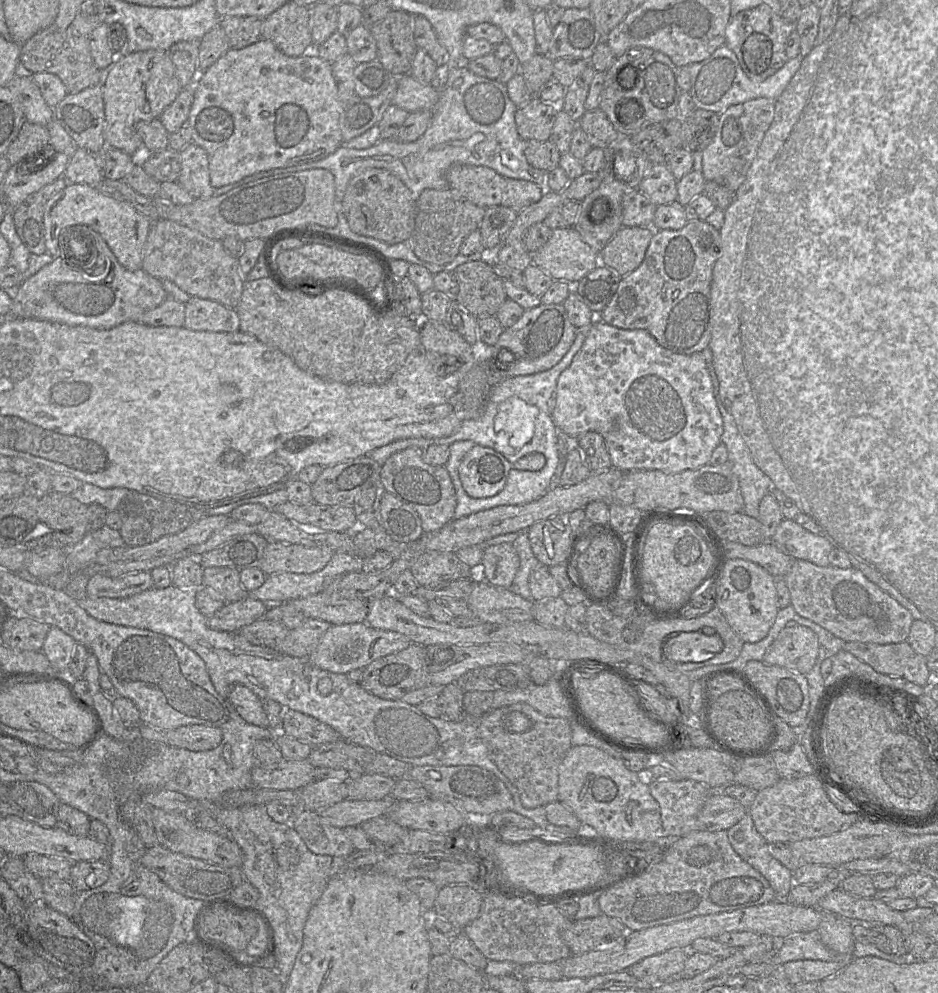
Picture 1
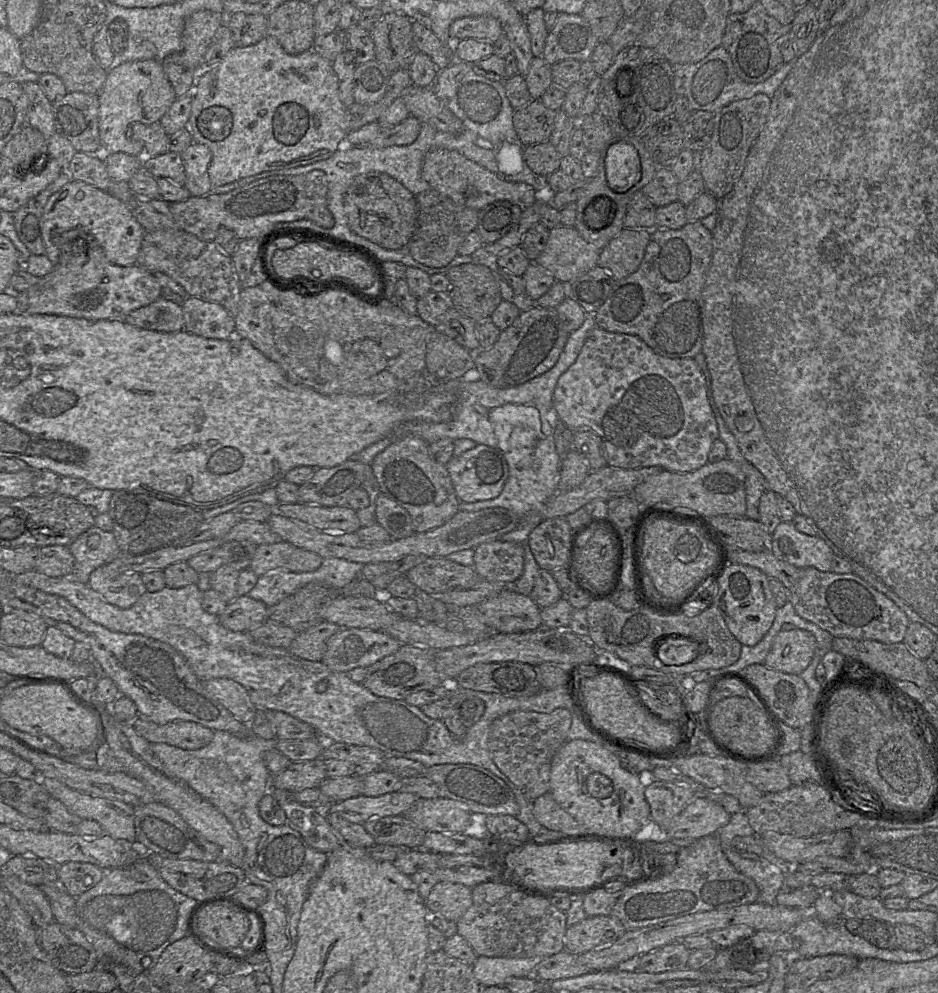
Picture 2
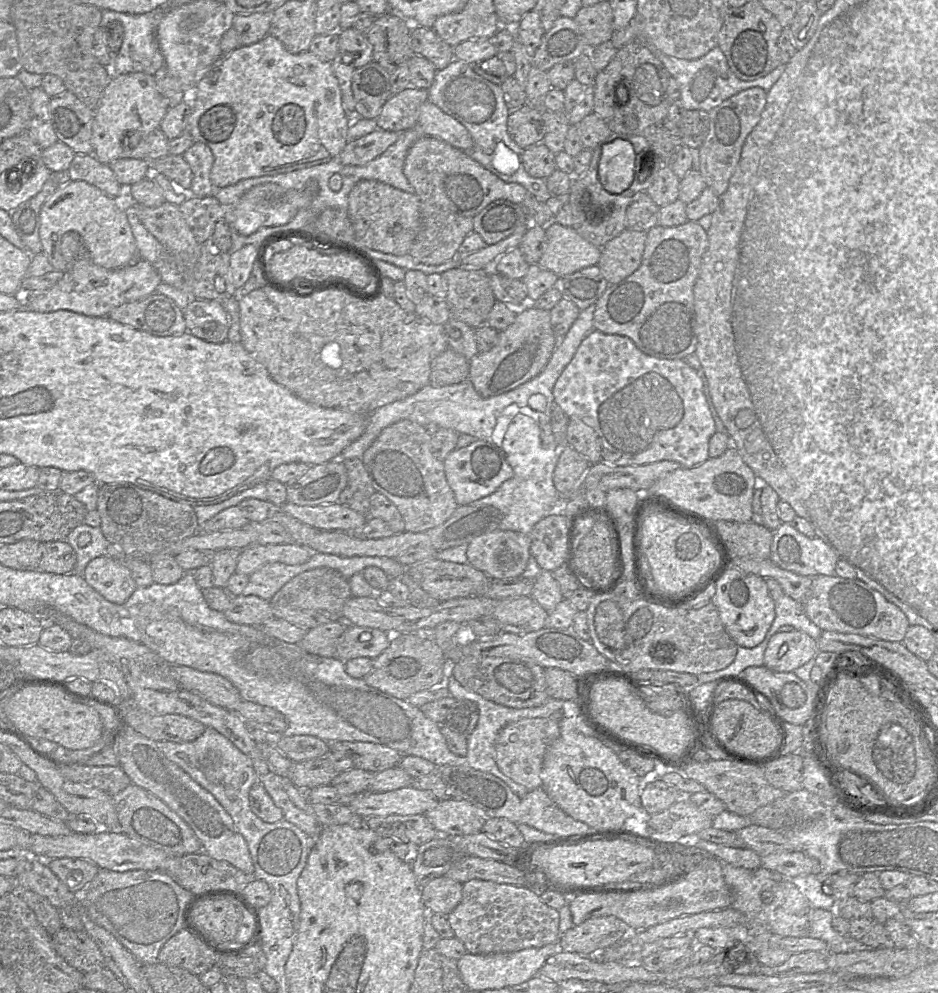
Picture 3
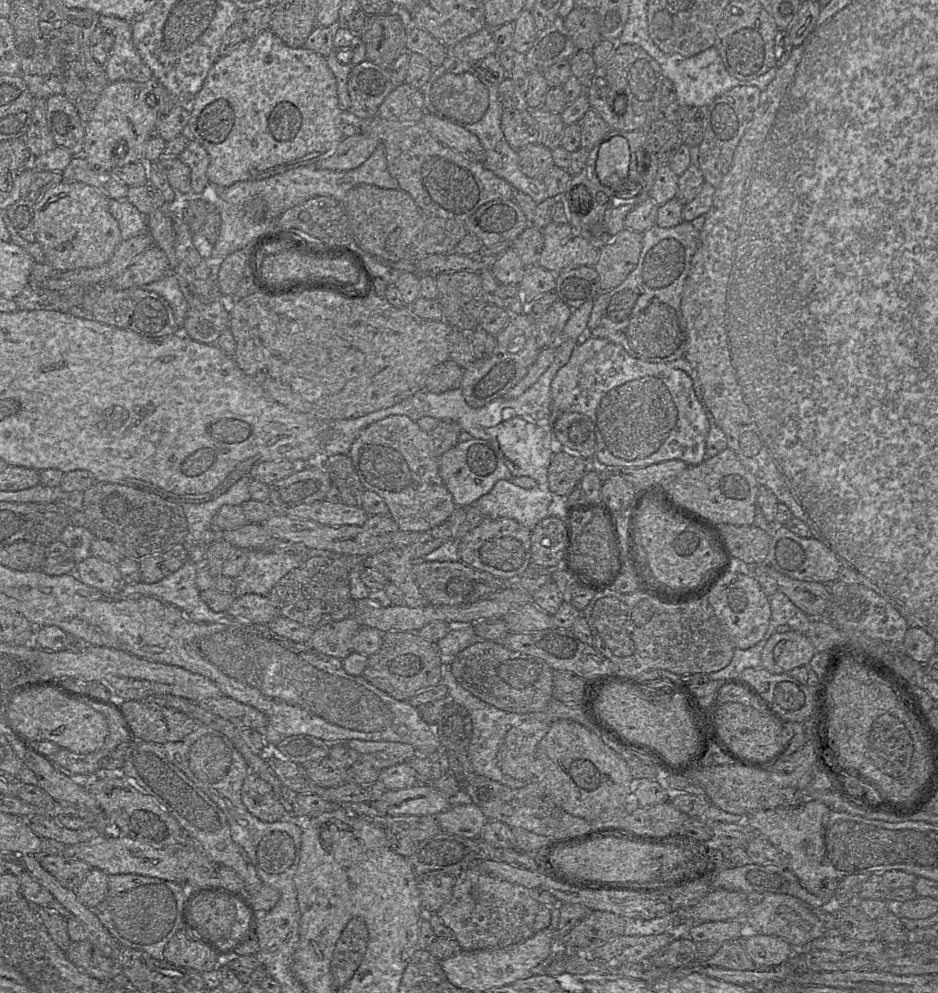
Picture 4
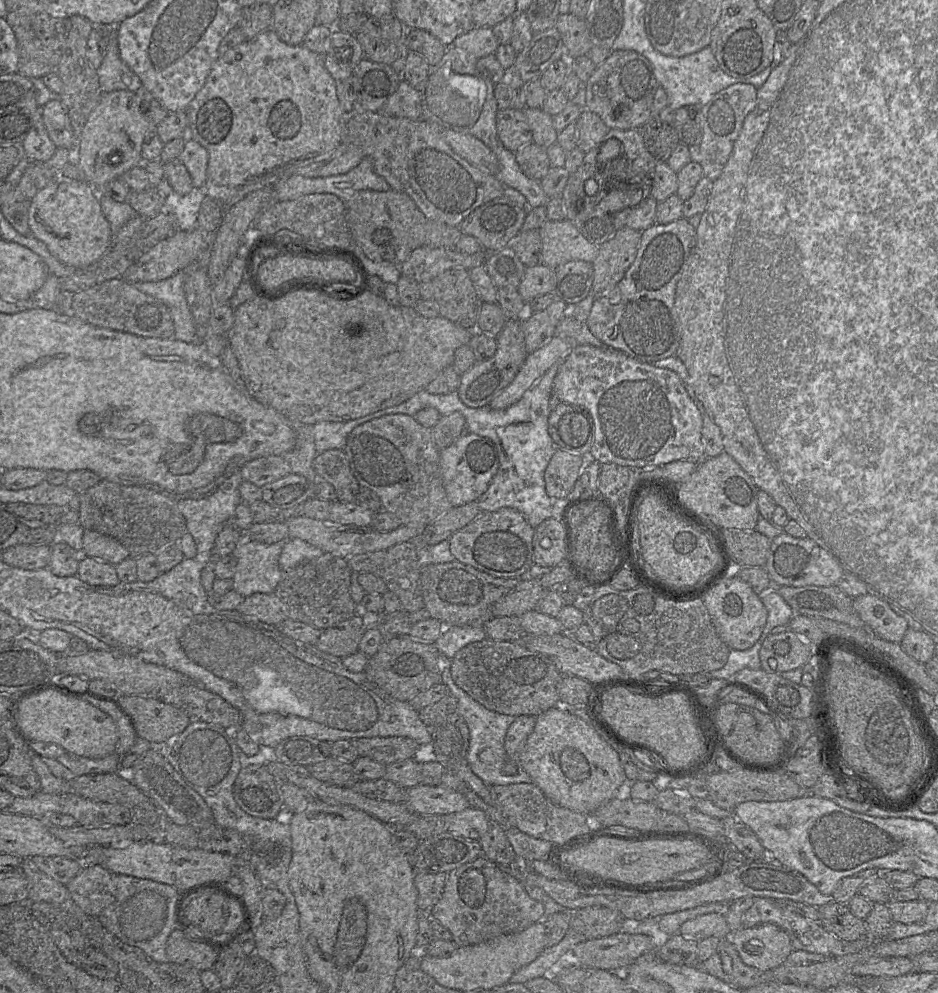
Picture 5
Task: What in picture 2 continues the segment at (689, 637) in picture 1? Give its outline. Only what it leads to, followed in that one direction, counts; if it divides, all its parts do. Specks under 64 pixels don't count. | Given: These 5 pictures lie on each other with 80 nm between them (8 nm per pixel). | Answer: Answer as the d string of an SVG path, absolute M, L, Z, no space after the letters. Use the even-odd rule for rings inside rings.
M671 635L656 646L656 655L665 665L683 665L698 656L698 642L687 637Z

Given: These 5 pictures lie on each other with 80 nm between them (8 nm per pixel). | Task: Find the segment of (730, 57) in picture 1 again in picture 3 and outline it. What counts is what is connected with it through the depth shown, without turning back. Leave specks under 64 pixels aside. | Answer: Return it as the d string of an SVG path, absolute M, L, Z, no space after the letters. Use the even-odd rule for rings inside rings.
M646 42L639 43L645 44L663 63L670 76L676 80L680 88L680 101L686 110L704 110L709 112L728 98L750 88L761 88L768 92L786 67L786 64L780 64L762 78L753 81L743 81L731 71L725 55L719 47L713 48L697 60L683 60L663 54L652 44L647 44Z

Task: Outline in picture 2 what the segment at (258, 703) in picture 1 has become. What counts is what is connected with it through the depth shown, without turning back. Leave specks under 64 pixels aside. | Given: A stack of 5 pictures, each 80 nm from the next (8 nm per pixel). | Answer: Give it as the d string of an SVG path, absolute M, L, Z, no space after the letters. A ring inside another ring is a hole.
M216 678L202 681L204 689L221 703L238 721L248 725L257 708L250 700L246 689L233 680Z

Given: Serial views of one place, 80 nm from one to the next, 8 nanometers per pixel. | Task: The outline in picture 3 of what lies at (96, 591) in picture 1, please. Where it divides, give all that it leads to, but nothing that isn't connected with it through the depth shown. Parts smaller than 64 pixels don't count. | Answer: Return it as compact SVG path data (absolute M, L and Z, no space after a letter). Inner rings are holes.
M106 555L91 560L83 577L105 599L115 604L125 603L138 587L124 561Z

